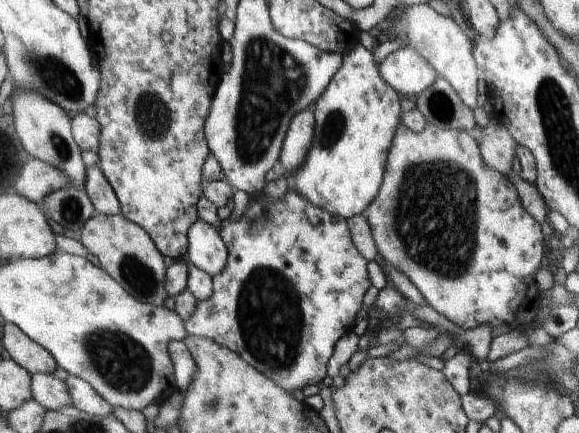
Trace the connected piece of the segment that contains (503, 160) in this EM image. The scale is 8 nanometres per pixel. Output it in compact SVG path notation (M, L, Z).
M490 119L489 124L481 132L481 142L478 144L487 166L504 175L512 171L515 146L518 142L499 121Z

